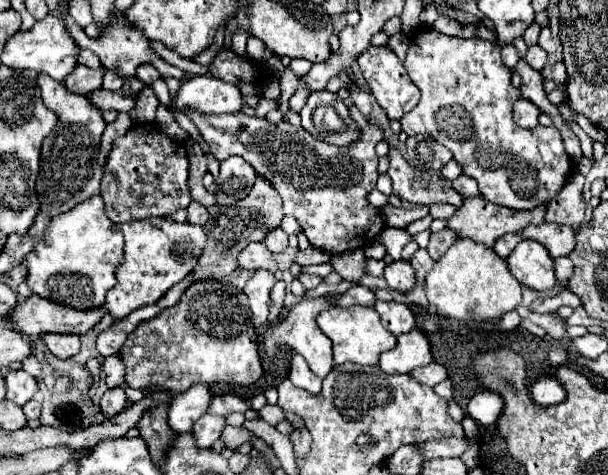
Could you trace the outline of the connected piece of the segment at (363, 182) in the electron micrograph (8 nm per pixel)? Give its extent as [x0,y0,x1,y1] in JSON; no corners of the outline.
[189,105,385,253]

